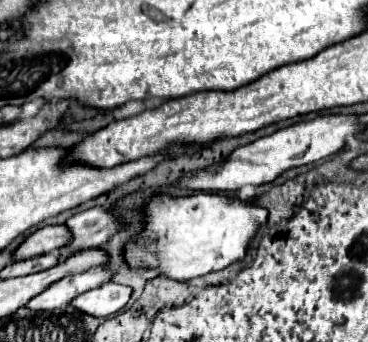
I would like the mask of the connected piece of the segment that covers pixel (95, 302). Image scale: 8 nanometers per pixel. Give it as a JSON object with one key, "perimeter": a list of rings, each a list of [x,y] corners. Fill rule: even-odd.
{"perimeter":[[[106,283],[98,289],[86,291],[80,297],[74,297],[70,305],[74,305],[82,313],[90,313],[92,317],[110,317],[118,313],[130,299],[130,289],[118,283]]]}

